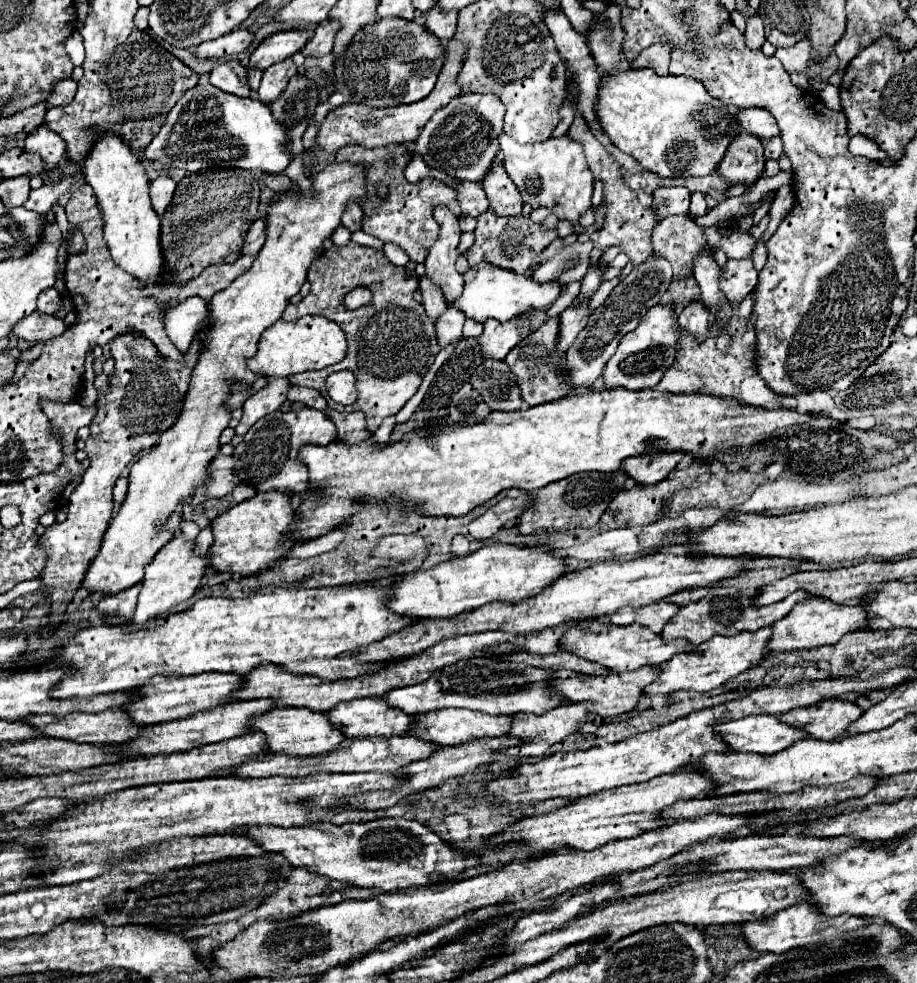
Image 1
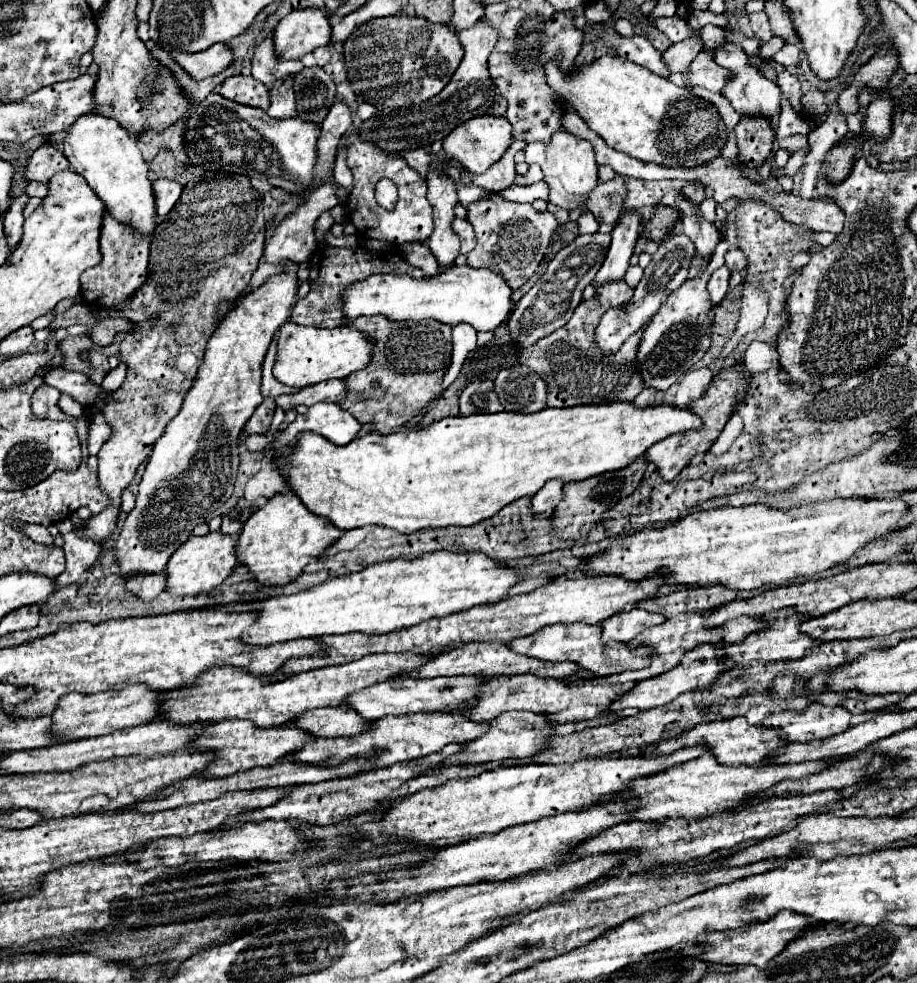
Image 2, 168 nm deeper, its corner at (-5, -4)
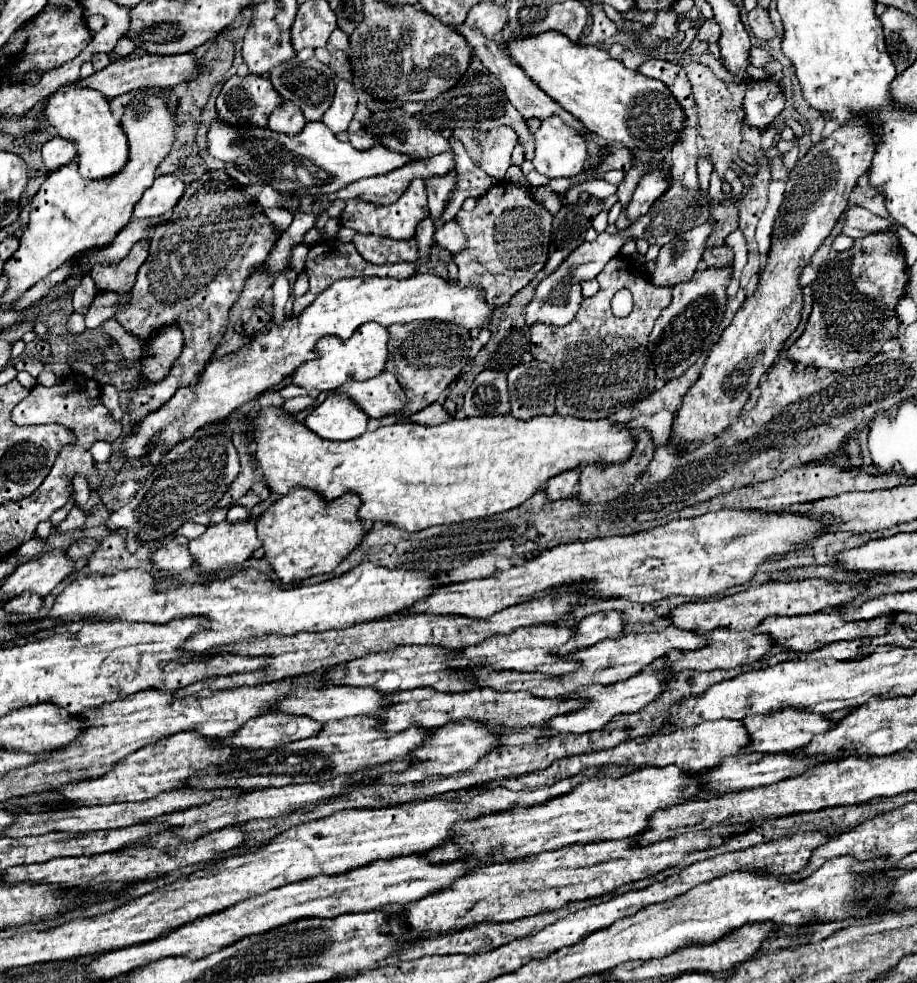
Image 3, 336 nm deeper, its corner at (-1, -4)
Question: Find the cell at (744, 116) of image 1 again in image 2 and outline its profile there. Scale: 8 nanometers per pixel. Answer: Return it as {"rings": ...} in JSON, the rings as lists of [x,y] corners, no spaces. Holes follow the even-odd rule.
{"rings":[[[733,44],[719,46],[715,52],[715,60],[717,64],[731,70],[731,80],[723,88],[723,96],[733,104],[739,116],[767,116],[767,120],[773,120],[779,114],[779,104],[781,104],[779,86],[769,78],[761,76],[755,68],[751,68],[747,62],[747,54],[739,46],[733,46]]]}

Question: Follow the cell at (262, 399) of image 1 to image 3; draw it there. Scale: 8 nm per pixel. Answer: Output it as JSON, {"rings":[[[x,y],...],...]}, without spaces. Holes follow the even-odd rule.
{"rings":[[[383,372],[367,382],[343,384],[343,388],[339,388],[337,392],[349,394],[349,398],[375,420],[401,412],[407,406],[405,392],[391,372]]]}

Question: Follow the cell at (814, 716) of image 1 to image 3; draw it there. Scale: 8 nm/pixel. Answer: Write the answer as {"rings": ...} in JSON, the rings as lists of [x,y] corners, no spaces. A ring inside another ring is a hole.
{"rings":[[[785,708],[783,712],[775,712],[775,714],[747,714],[743,718],[743,726],[749,734],[749,746],[747,746],[747,754],[751,752],[761,752],[761,754],[781,754],[781,752],[793,752],[803,748],[813,736],[827,732],[827,728],[831,728],[831,720],[821,718],[819,714],[807,712],[807,710],[797,710],[797,708]]]}

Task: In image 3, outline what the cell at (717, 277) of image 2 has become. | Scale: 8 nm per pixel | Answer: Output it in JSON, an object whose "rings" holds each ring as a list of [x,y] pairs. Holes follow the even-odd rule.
{"rings":[[[723,244],[723,246],[719,246],[719,248],[705,250],[703,260],[707,262],[707,266],[715,266],[715,268],[727,266],[727,264],[731,262],[731,250],[729,250],[725,244]]]}

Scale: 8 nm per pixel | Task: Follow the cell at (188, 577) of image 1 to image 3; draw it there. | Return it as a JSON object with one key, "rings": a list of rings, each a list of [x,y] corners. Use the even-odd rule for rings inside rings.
{"rings":[[[225,520],[219,524],[209,524],[203,536],[189,542],[189,550],[195,556],[195,562],[203,572],[215,572],[223,566],[231,566],[231,568],[239,566],[245,560],[249,560],[257,548],[261,548],[261,540],[257,538],[255,520],[243,520],[243,522]]]}

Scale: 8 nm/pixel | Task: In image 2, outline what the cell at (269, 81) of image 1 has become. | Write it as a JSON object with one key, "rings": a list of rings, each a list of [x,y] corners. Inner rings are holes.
{"rings":[[[285,76],[283,80],[277,80],[269,88],[269,96],[271,96],[271,106],[267,110],[269,116],[273,118],[295,118],[297,116],[295,96],[291,92],[291,80],[293,76]]]}

